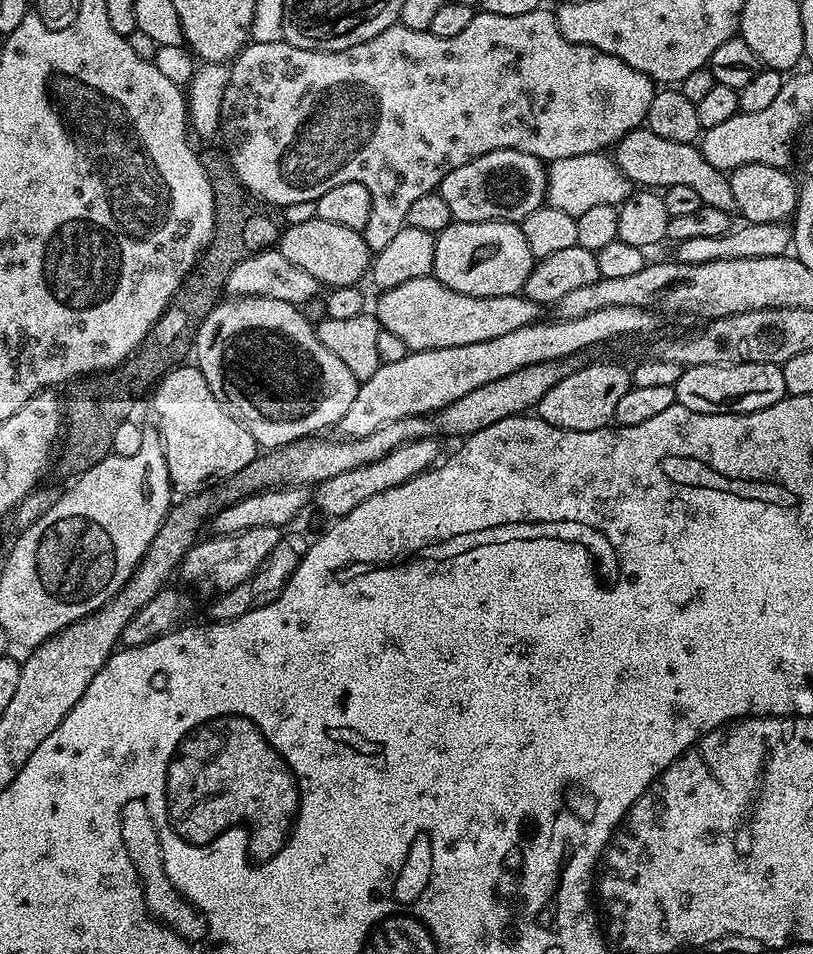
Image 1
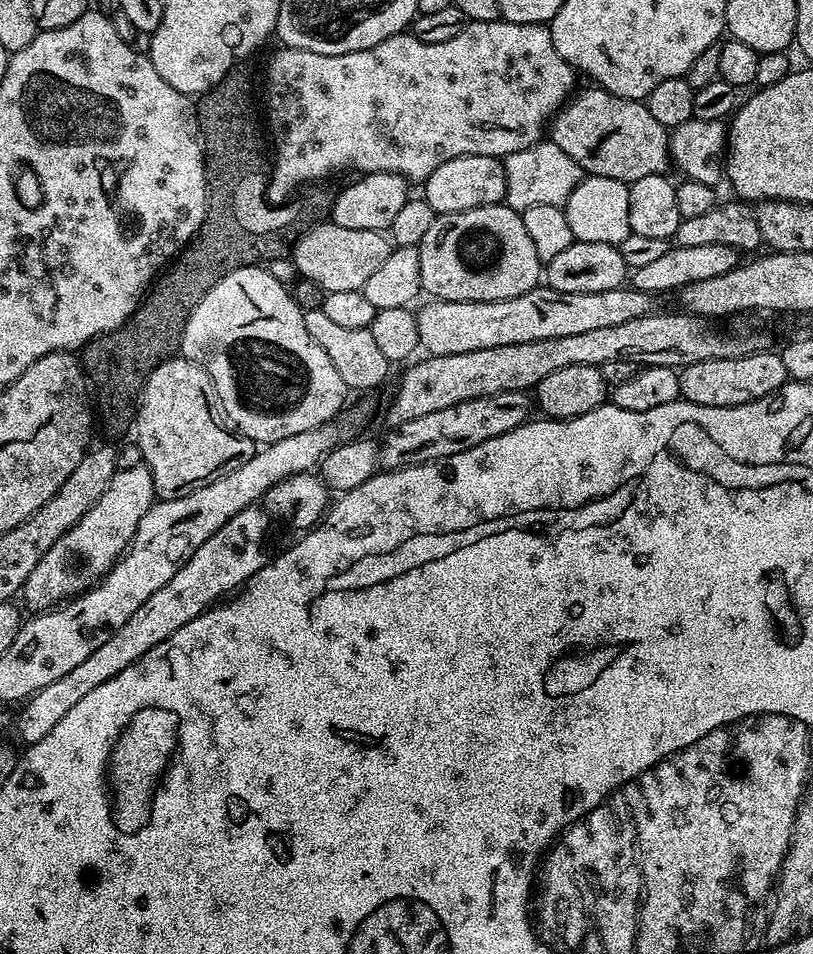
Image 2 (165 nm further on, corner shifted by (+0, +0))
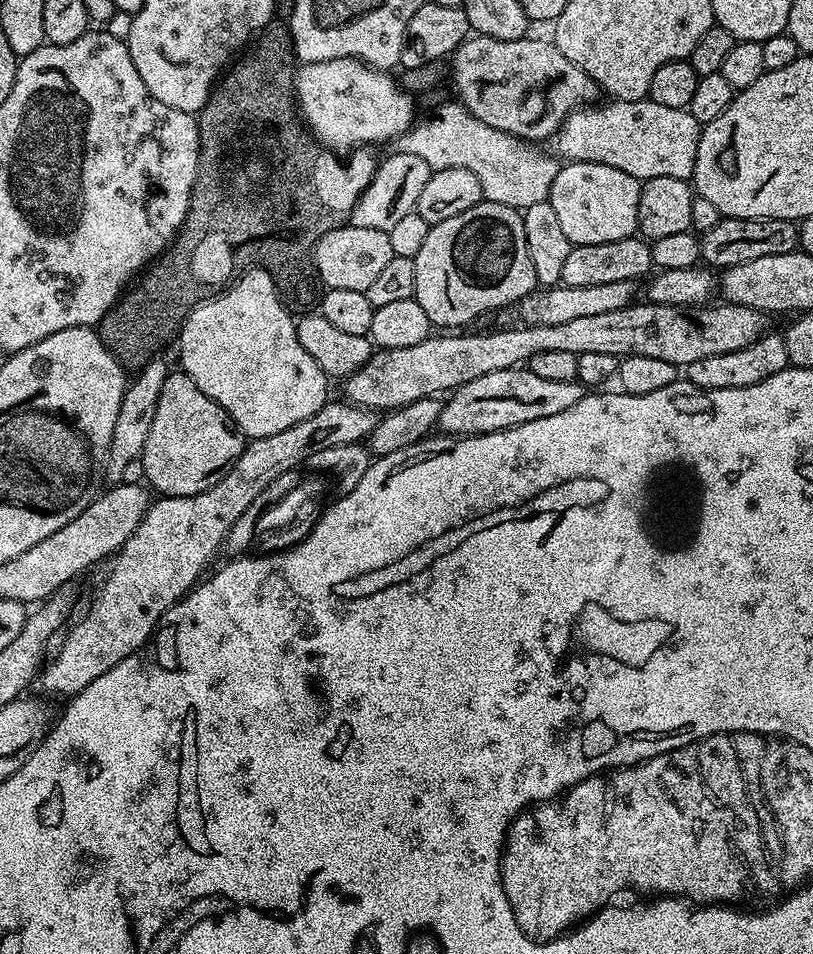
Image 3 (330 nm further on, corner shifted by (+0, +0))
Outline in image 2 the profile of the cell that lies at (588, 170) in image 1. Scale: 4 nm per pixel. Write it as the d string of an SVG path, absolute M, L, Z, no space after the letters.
M548 138L526 150L518 150L503 157L502 163L506 174L504 200L508 207L518 213L530 206L563 206L570 198L574 186L578 186L578 182L586 175L574 159Z

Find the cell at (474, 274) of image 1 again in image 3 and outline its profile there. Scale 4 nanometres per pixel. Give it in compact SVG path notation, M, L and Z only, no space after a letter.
M481 202L470 206L470 210L462 210L462 214L454 214L454 218L446 218L446 222L438 222L431 225L426 234L426 242L422 242L422 250L418 250L415 256L414 282L416 283L416 294L414 299L422 306L426 318L432 326L440 330L460 330L463 324L492 312L495 308L508 308L519 305L522 298L526 298L532 292L537 291L536 275L534 274L534 262L530 262L530 250L526 250L526 230L524 229L524 217L519 211L505 204L489 204Z

